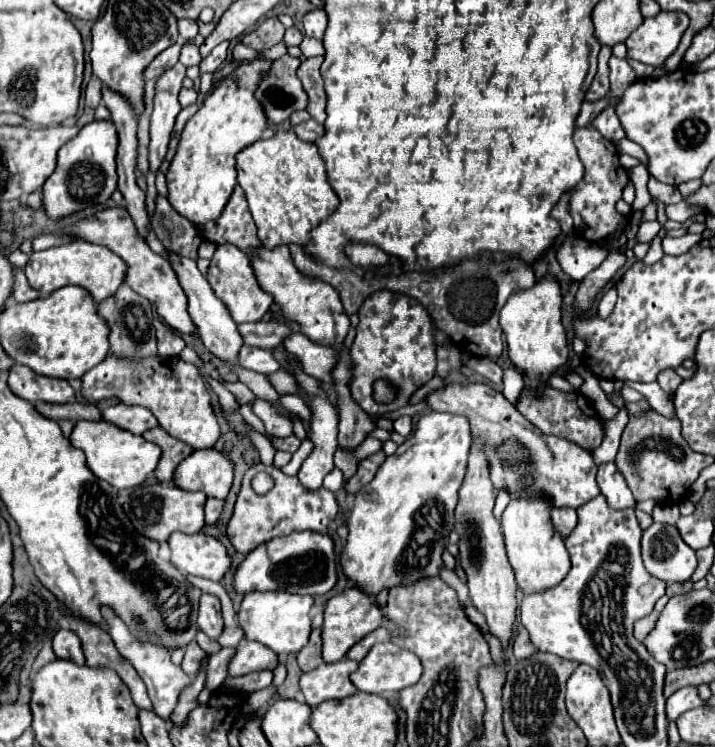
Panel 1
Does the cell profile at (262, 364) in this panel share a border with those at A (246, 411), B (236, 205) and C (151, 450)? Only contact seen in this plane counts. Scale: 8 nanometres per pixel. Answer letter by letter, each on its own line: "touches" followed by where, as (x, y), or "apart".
A: apart
B: apart
C: apart

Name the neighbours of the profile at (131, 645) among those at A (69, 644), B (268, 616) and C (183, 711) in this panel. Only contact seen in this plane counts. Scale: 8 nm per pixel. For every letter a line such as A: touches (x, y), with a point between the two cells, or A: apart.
A: apart
B: apart
C: touches (179, 699)

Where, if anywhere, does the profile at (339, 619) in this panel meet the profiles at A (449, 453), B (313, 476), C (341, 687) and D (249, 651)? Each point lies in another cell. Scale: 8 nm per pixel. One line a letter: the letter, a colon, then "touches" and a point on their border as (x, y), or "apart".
A: touches (362, 591)
B: apart
C: touches (335, 661)
D: apart

